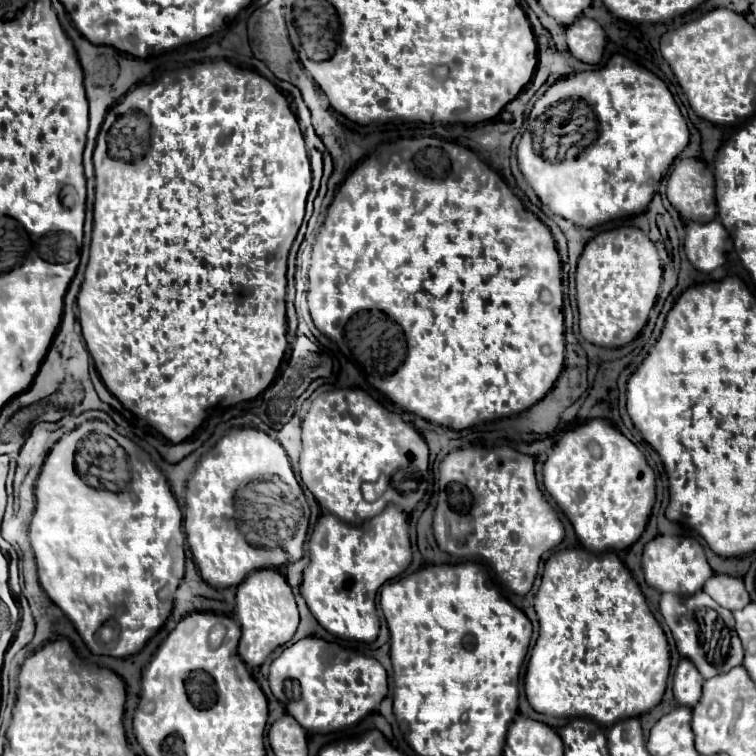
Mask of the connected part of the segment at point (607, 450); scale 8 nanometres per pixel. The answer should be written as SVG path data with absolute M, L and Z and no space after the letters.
M589 420L565 432L543 466L543 486L571 520L581 546L589 552L627 550L643 534L655 504L655 474L641 450L605 420Z

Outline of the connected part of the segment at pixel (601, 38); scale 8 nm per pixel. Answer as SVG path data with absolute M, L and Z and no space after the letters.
M581 16L567 28L567 46L577 60L597 64L605 50L605 32L595 20Z

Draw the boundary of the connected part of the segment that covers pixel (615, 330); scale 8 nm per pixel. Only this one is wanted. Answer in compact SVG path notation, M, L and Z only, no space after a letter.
M635 226L597 234L577 264L577 306L581 336L597 346L619 348L637 338L655 306L661 284L661 260L655 244Z

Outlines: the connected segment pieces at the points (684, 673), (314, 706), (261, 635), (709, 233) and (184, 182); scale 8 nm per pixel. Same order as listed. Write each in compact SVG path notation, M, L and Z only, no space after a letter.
M683 658L679 662L675 674L673 674L675 700L681 706L693 708L699 702L699 698L701 698L701 686L703 686L703 678L701 678L699 670L693 666L693 662Z
M303 638L285 648L271 664L269 684L287 712L307 732L319 734L329 734L359 722L369 712L375 712L387 696L387 672L375 658L355 654L321 638Z
M255 570L241 586L237 586L237 622L243 630L239 642L239 656L249 668L259 668L263 660L279 646L287 644L299 626L299 612L295 596L287 580L277 570Z
M719 220L699 224L687 222L687 236L685 236L685 254L689 262L701 270L711 272L725 264L725 254L731 248L729 234Z
M225 60L203 62L184 68L184 71L169 74L159 82L135 86L125 98L113 108L116 114L127 114L131 108L141 110L151 120L151 148L147 153L125 162L109 158L106 136L101 129L93 152L95 170L95 201L93 209L93 230L91 256L85 270L85 282L77 296L79 322L87 350L105 386L117 400L131 410L135 416L147 420L157 432L171 442L183 442L191 436L205 418L205 412L217 404L239 404L259 396L275 378L277 368L287 348L287 316L285 316L285 295L287 290L287 254L299 232L305 216L305 200L311 190L311 166L305 150L303 134L297 118L293 116L285 96L261 74L253 70L241 70Z

